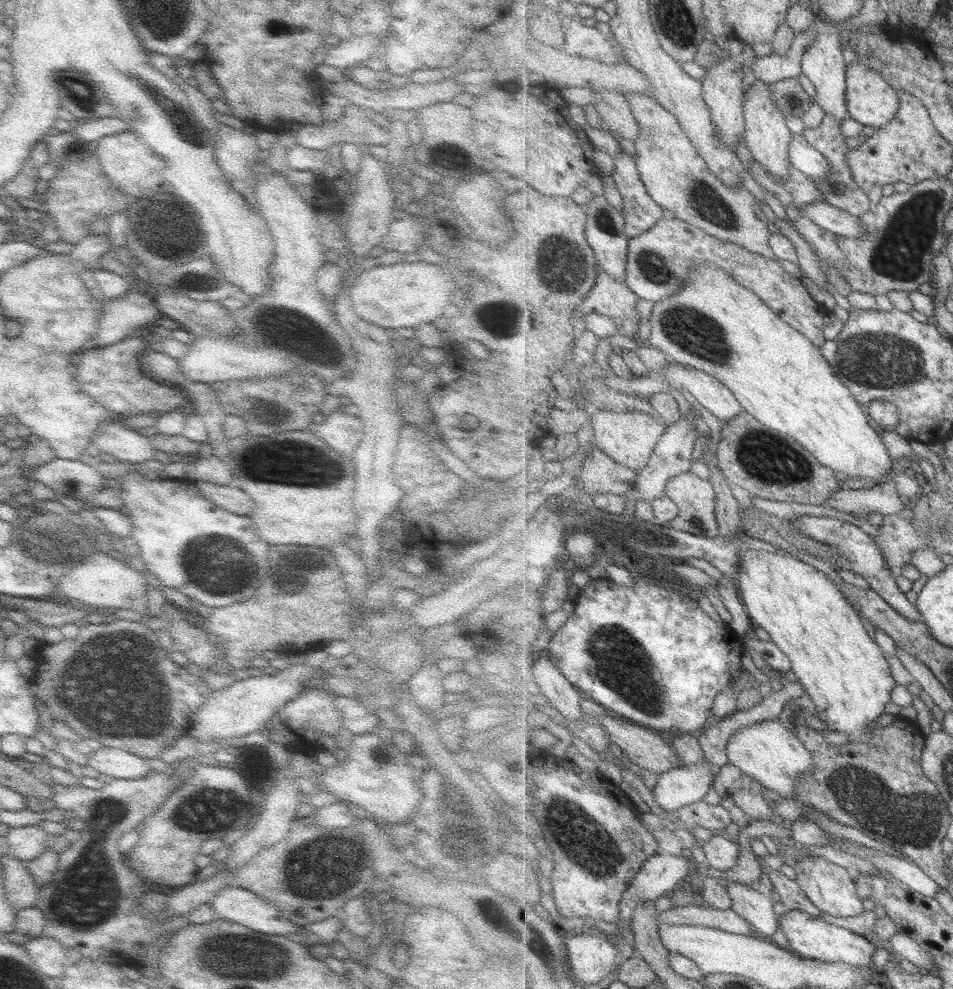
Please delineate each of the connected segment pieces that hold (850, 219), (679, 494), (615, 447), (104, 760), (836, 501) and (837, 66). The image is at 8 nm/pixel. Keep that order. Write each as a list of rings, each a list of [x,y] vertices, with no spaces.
[[[818,200],[801,208],[801,214],[808,216],[817,226],[833,232],[838,237],[857,238],[863,233],[859,217],[845,212],[825,200]]]
[[[691,471],[670,479],[666,495],[679,507],[677,518],[667,526],[695,536],[717,538],[720,525],[716,517],[716,489],[711,481],[697,477]]]
[[[591,411],[591,426],[594,431],[593,444],[597,445],[613,460],[639,472],[648,466],[659,439],[666,431],[666,425],[645,411]]]
[[[111,748],[111,754],[109,750],[97,750],[95,754],[87,756],[87,764],[97,768],[101,774],[113,776],[113,779],[135,780],[147,775],[152,769],[147,759],[117,748]]]
[[[893,480],[880,481],[874,487],[863,489],[841,489],[824,502],[824,506],[834,508],[841,514],[853,517],[869,512],[879,512],[882,516],[899,515],[909,508],[897,496],[896,484]]]
[[[818,15],[814,20],[811,28],[818,34],[818,38],[807,49],[802,60],[802,72],[809,78],[811,83],[816,87],[817,105],[825,112],[826,115],[837,118],[842,122],[850,118],[847,102],[845,102],[845,93],[847,93],[848,81],[847,64],[843,60],[843,45],[846,40],[839,35],[839,27],[830,24],[824,20],[822,15]]]

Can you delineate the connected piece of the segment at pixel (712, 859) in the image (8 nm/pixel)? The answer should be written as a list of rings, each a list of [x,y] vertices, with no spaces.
[[[713,833],[707,842],[703,842],[703,851],[709,866],[721,873],[728,873],[737,866],[739,848],[735,842],[727,840],[727,837]]]

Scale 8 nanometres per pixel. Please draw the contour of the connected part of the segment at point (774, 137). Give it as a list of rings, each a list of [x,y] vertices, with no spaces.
[[[754,85],[747,87],[744,97],[745,133],[744,143],[751,152],[754,161],[761,165],[767,173],[772,174],[777,181],[789,179],[789,147],[793,141],[792,130],[788,122],[773,101],[772,86],[756,88]]]

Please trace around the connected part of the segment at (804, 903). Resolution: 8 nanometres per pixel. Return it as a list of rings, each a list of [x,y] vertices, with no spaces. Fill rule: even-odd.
[[[761,866],[761,868],[769,876],[780,896],[780,901],[788,910],[802,910],[808,912],[811,916],[823,918],[824,912],[813,904],[813,901],[803,892],[796,879],[791,880],[781,871],[775,871],[770,867]]]

